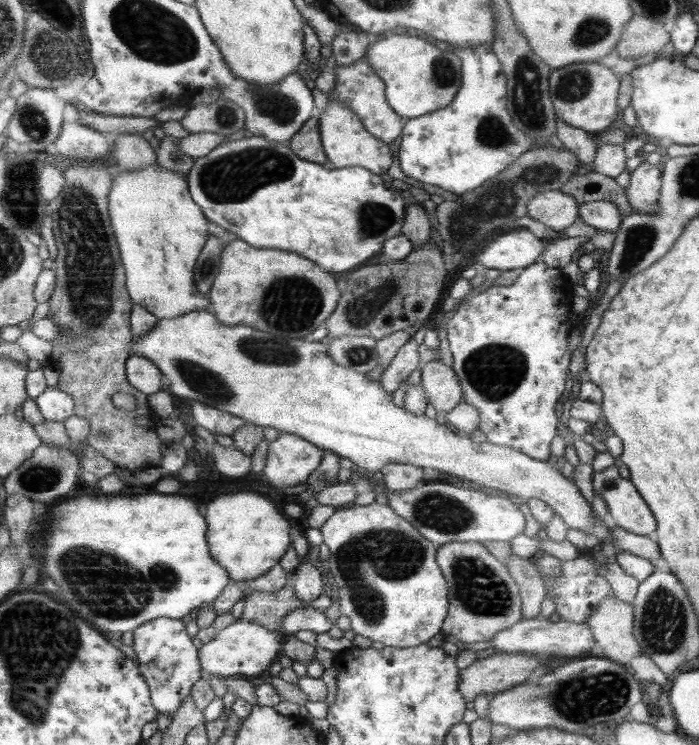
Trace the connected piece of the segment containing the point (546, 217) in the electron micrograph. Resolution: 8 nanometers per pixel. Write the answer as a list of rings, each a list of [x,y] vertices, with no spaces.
[[[561,191],[536,194],[527,204],[527,216],[546,224],[556,231],[563,231],[579,219],[579,204],[574,197]]]

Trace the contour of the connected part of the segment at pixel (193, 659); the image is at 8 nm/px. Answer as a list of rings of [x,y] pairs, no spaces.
[[[160,617],[145,622],[133,634],[135,664],[149,686],[152,705],[158,713],[173,716],[180,703],[191,695],[193,685],[200,678],[198,650],[187,634],[184,623],[174,617]]]

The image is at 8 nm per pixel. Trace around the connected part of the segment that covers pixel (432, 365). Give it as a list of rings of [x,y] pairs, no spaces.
[[[441,360],[422,364],[420,385],[426,391],[428,405],[436,411],[450,412],[463,400],[459,378]]]

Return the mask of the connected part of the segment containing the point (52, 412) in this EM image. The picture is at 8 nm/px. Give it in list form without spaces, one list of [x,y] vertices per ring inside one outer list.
[[[57,387],[47,388],[34,401],[46,421],[55,420],[60,422],[74,415],[75,402],[71,394]]]

